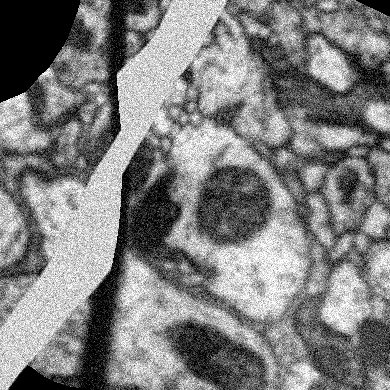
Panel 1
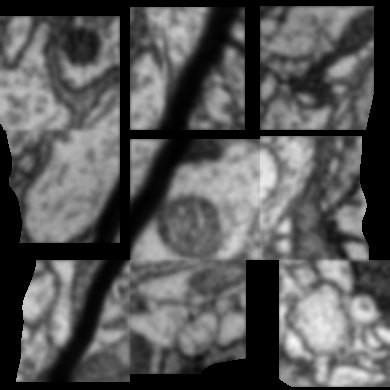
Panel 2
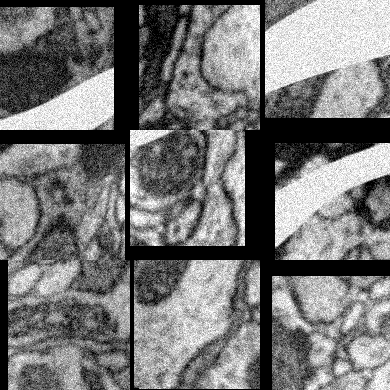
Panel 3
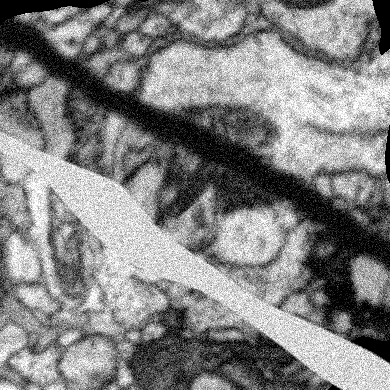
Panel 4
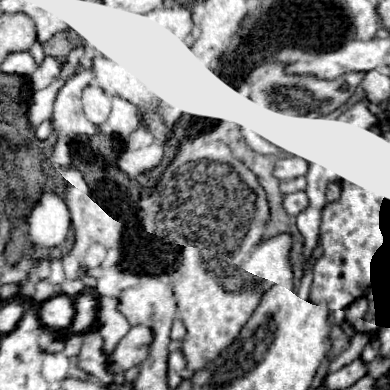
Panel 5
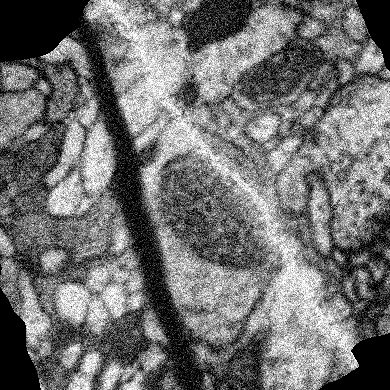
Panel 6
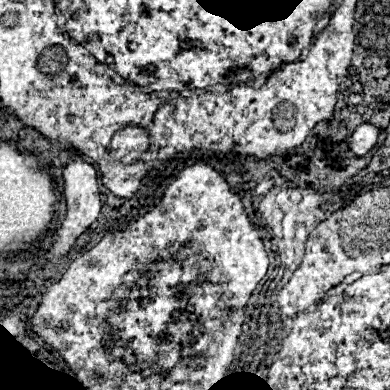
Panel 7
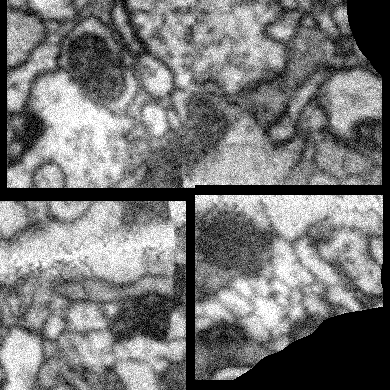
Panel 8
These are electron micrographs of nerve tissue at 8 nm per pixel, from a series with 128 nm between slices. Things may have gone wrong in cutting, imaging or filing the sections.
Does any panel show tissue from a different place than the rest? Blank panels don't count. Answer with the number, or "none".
7

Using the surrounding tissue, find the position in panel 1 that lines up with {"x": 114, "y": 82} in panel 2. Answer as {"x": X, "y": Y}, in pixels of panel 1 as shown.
{"x": 2, "y": 206}

